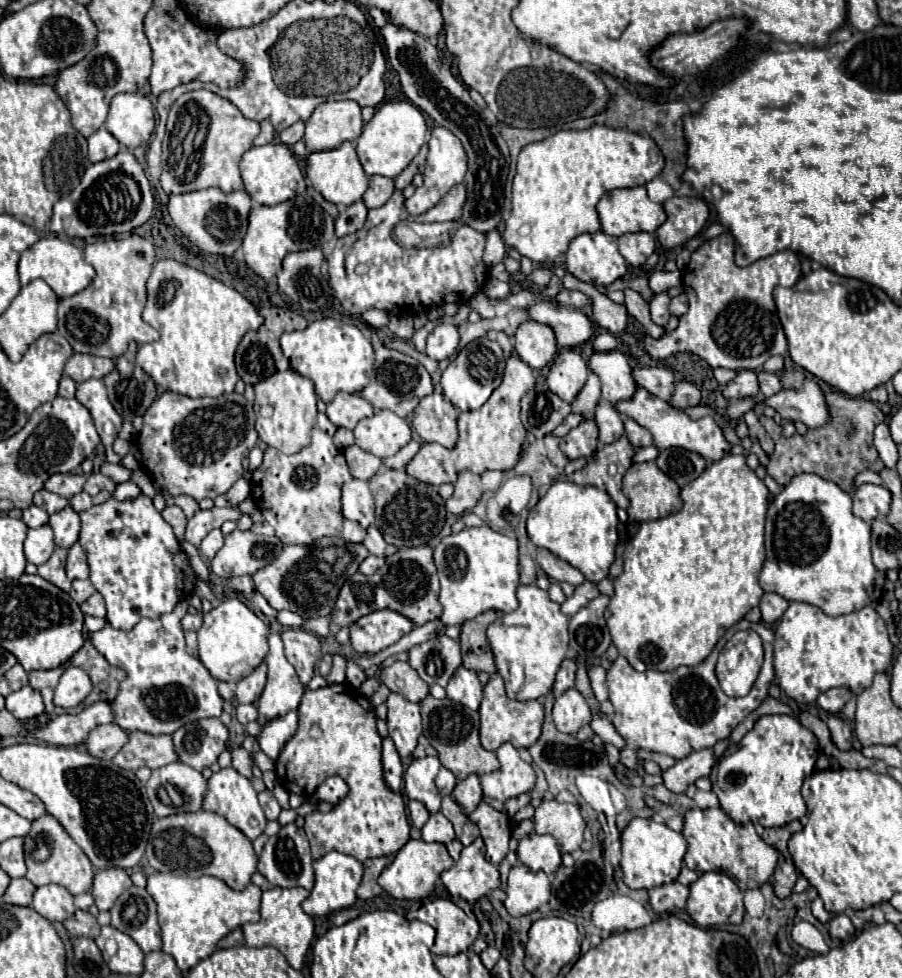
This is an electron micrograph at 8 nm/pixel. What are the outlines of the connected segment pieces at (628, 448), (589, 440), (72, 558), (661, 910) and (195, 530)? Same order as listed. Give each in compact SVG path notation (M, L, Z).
M622 436L620 440L602 446L596 454L596 460L568 476L568 480L578 486L604 488L618 508L628 508L630 500L622 492L622 476L632 466L632 456L634 448L628 438Z
M582 420L576 428L572 428L562 440L560 450L570 458L584 458L596 450L598 444L598 428L594 420Z
M74 544L68 548L68 556L66 556L66 576L68 580L78 580L78 578L88 578L88 562L84 556L84 550L80 548L80 544Z
M668 882L656 888L648 890L650 904L656 914L676 914L686 906L688 900L688 886L682 886L680 882Z
M212 508L212 510L200 510L194 518L188 520L186 526L186 542L194 544L196 548L200 546L202 538L212 530L212 528L220 528L226 520L238 522L242 516L240 508Z

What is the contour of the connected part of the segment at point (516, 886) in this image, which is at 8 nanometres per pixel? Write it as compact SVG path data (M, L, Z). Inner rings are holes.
M518 864L510 870L504 906L510 916L524 916L538 910L550 900L550 880L540 872L532 872L528 866Z

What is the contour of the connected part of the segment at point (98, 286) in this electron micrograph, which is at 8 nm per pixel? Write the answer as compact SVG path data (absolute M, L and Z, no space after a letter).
M128 236L122 240L98 240L86 246L84 250L86 262L96 268L96 280L82 292L62 298L58 302L58 332L70 342L74 352L82 354L94 354L94 356L104 356L104 358L118 358L126 352L128 342L134 340L136 344L148 344L156 342L160 334L142 320L142 308L146 304L146 280L150 276L152 264L154 264L154 246L142 238L142 236Z

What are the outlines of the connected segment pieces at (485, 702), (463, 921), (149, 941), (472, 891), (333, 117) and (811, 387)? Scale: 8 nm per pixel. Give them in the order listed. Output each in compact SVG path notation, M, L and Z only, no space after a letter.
M492 674L488 684L484 686L484 696L480 702L480 742L486 750L496 750L500 744L510 742L514 748L530 748L542 728L544 706L538 700L510 700L504 690L504 682L500 674Z
M444 898L424 902L418 910L410 910L406 918L426 922L436 930L436 942L432 946L432 952L442 956L466 952L476 940L480 930L476 918L466 916L462 908Z
M128 888L110 910L110 926L128 934L144 954L160 950L160 926L156 920L156 902L146 888Z
M476 838L462 850L456 864L442 874L442 882L452 896L472 904L500 886L498 868L484 858L484 852L482 838Z
M352 100L320 104L306 122L304 142L308 152L326 152L362 134L360 106Z
M804 378L802 388L782 388L770 398L762 398L762 402L774 408L784 420L802 422L806 428L822 428L830 422L824 392L812 378Z

